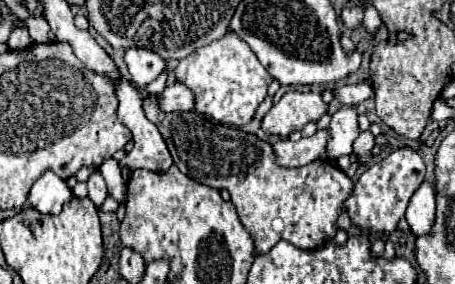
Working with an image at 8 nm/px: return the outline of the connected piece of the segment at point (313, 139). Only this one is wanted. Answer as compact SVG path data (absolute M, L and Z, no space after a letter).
M318 130L314 136L302 138L298 142L280 140L274 144L278 164L288 166L288 168L296 168L296 166L306 166L314 160L326 160L328 140L330 140L328 130Z

